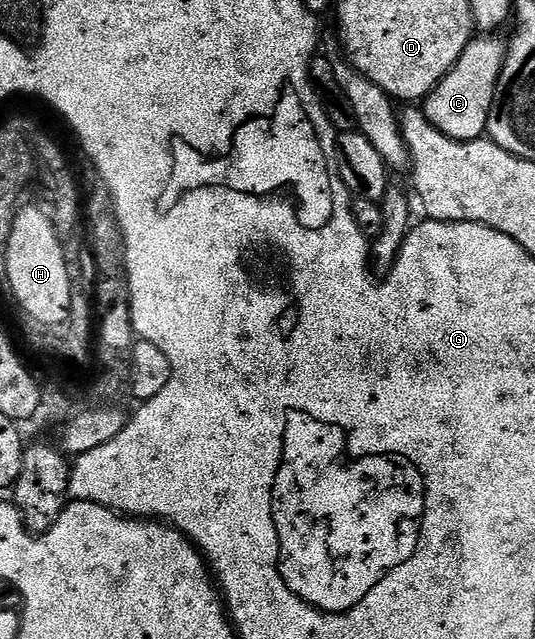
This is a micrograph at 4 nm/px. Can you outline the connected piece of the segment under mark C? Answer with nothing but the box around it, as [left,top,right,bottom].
[424,35,507,141]

